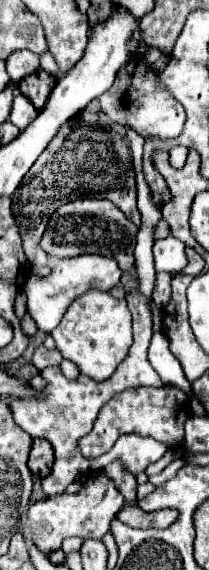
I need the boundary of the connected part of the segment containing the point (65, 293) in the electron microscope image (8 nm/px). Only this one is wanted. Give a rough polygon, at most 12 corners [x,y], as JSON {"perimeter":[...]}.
{"perimeter":[[101,255],[59,259],[25,283],[27,311],[53,331],[85,291],[109,291],[123,277]]}

